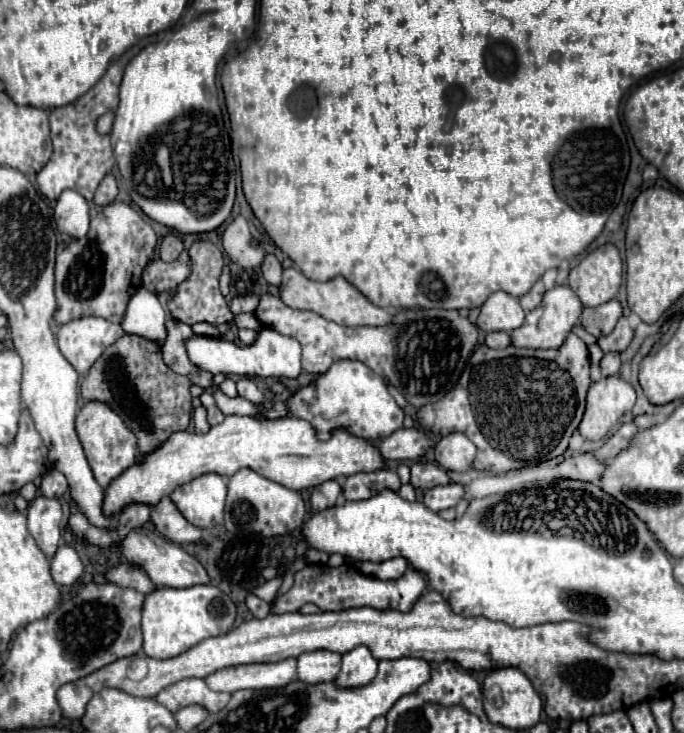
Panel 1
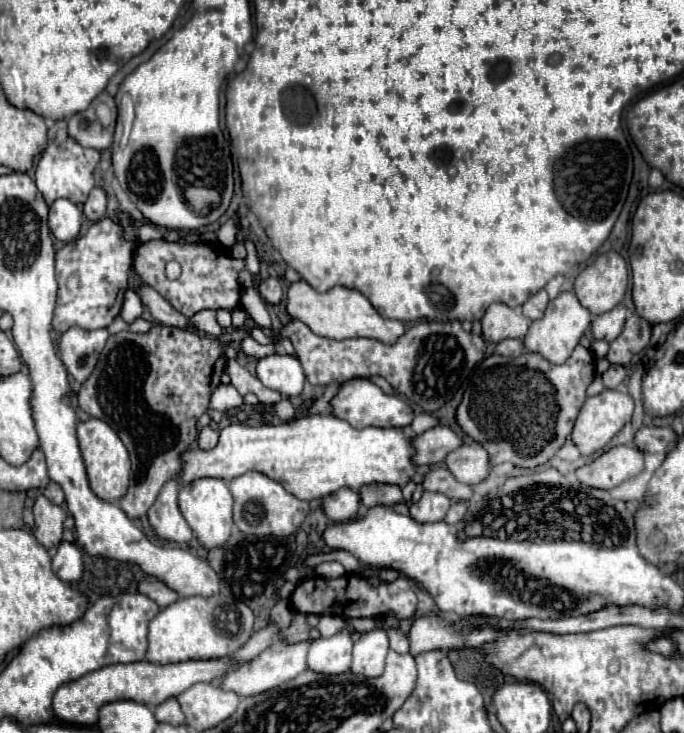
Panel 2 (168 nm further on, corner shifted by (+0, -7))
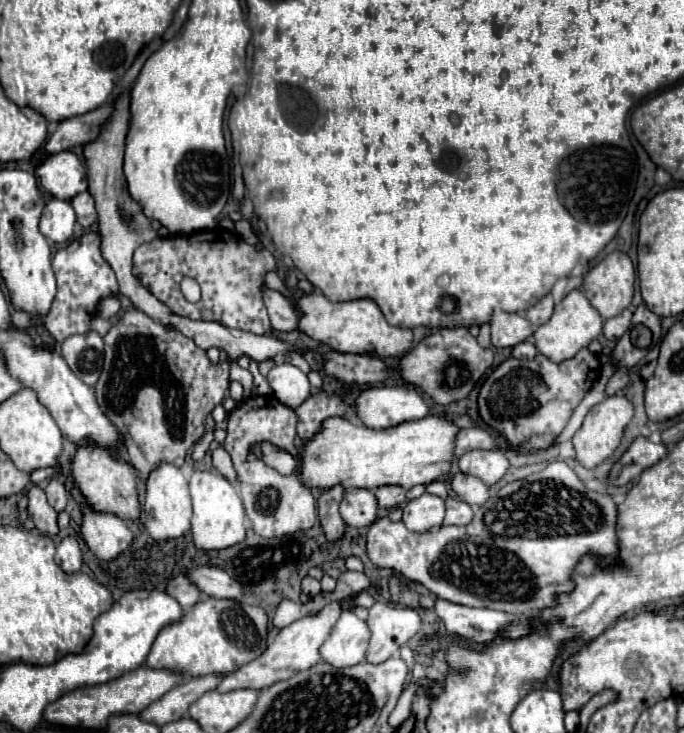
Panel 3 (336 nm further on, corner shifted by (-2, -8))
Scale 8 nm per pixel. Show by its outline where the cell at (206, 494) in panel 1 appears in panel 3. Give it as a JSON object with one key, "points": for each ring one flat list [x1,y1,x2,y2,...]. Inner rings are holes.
{"points":[[195,471,189,481,189,493,193,501,191,529,193,529,193,541,197,549,203,551,227,549,245,539,245,527,243,527,245,511,243,511,241,497,223,475,215,475,211,471]]}

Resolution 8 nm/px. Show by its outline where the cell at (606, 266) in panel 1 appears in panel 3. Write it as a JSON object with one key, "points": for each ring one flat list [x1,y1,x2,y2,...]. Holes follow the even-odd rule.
{"points":[[613,251,583,279,583,293,603,319,619,315,633,299,635,269,627,253]]}

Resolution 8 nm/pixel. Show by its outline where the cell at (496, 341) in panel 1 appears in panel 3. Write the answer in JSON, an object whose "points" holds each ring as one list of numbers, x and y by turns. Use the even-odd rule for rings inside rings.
{"points":[[523,341,523,343,517,343,515,347,511,347,511,355,517,359,533,359,537,355,537,349,531,341]]}

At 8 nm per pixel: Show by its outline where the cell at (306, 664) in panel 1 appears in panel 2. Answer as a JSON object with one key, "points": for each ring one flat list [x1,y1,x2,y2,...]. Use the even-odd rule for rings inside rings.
{"points":[[345,620,341,632,331,638,317,638,307,656,307,664,311,670,321,674,343,674,351,668,351,650,353,650,353,626]]}

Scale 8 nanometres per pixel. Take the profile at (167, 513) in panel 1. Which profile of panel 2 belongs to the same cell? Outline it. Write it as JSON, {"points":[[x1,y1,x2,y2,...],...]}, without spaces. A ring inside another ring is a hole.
{"points":[[173,476,163,484,157,500,147,512,147,518,159,538,169,542,189,542,193,538,193,532,185,522,183,514,179,512,177,492,179,492,179,478]]}

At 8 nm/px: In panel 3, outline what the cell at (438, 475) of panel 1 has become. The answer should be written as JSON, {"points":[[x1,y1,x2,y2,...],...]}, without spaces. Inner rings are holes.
{"points":[[457,473,457,475,451,477,449,485,457,493,457,497,463,499,465,503,469,503,469,505,481,505,489,497,487,495,487,485,481,483,479,479,473,479,471,475]]}

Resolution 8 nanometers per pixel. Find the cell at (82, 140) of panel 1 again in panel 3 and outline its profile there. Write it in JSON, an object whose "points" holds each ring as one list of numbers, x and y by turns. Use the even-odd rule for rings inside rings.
{"points":[[73,151,49,155,35,169,35,175,41,181,41,187,55,199,71,201,75,195,89,189,85,165]]}

